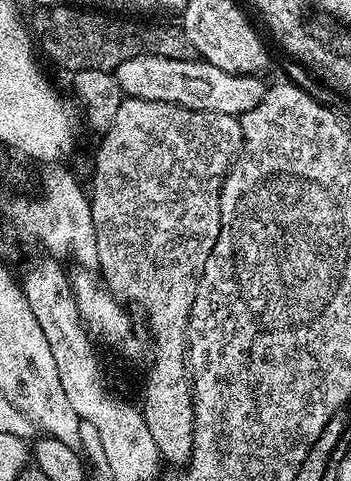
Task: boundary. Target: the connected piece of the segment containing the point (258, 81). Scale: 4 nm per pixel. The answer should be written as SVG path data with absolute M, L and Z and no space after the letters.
M131 57L117 67L115 74L122 96L143 101L167 101L187 109L238 117L246 115L255 105L259 105L267 90L264 78L256 75L236 75L227 69L219 69L219 65L211 65L200 57Z

